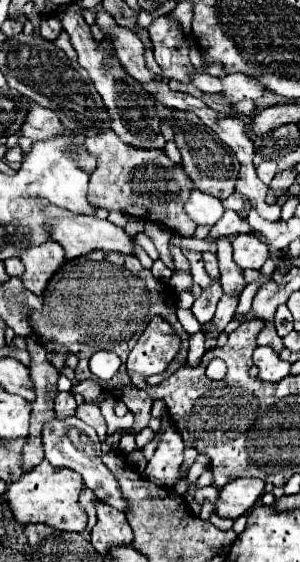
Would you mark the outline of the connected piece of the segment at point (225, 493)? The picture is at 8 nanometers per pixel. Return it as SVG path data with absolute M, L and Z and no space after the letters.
M234 479L220 489L220 497L216 501L216 515L236 519L248 513L262 493L264 483L260 483L260 479Z

